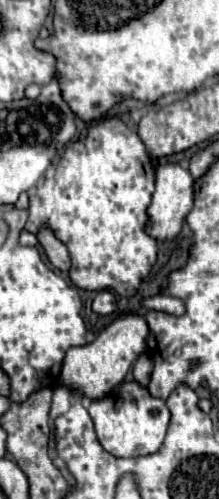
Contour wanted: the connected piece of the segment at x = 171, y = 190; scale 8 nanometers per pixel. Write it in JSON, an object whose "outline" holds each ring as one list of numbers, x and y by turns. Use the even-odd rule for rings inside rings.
{"outline":[[176,163,158,165,156,167,156,191,154,191,152,203,148,207,148,217,150,217,148,233,158,241,174,239,180,233,182,223,192,209,192,197,194,197,194,179,186,169,182,169]]}

